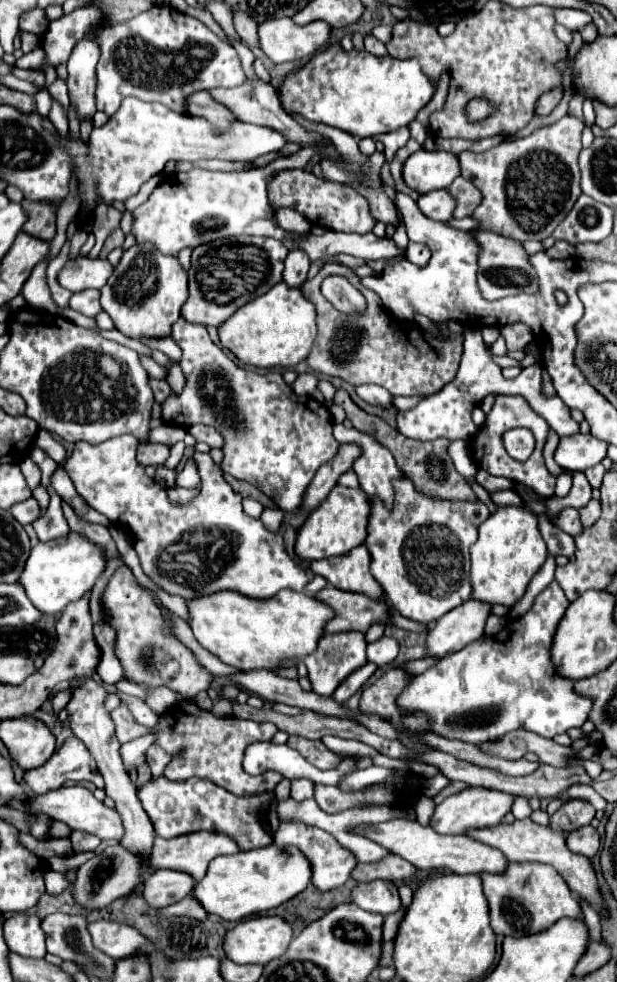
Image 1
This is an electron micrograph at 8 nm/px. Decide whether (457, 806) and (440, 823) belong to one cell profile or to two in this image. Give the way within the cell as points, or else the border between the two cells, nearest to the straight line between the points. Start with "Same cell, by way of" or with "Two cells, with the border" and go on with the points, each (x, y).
Same cell, by way of (450, 817)

